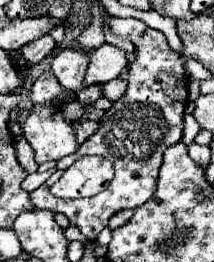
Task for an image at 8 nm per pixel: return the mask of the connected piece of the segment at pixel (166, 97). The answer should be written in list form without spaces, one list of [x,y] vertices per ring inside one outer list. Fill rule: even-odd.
[[[104,16],[104,20],[110,22],[110,30],[114,34],[124,36],[132,44],[136,44],[136,60],[128,68],[128,74],[130,74],[128,90],[104,114],[104,118],[100,120],[100,130],[92,138],[88,138],[88,142],[84,142],[76,154],[58,160],[56,169],[64,171],[82,156],[104,156],[114,164],[114,170],[116,170],[114,182],[102,194],[94,198],[82,198],[82,200],[56,198],[50,194],[46,184],[42,184],[38,190],[30,194],[34,208],[62,212],[72,224],[80,228],[80,232],[88,240],[96,240],[102,228],[108,226],[110,216],[126,208],[138,208],[142,202],[146,202],[154,194],[164,150],[182,140],[184,108],[188,102],[188,78],[186,78],[184,60],[168,46],[162,32],[152,30],[144,22],[134,18]]]

